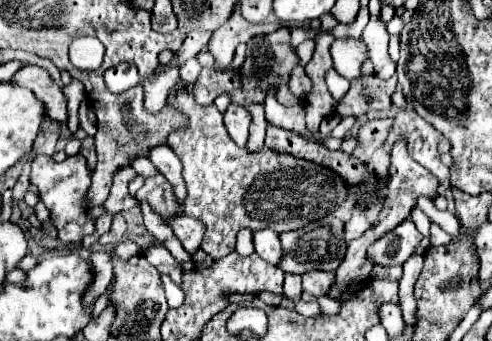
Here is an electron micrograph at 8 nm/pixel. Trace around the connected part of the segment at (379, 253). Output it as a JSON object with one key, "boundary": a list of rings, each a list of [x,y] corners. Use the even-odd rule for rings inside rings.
{"boundary":[[[407,218],[397,228],[393,228],[389,234],[375,242],[377,260],[373,260],[373,246],[369,246],[367,258],[377,266],[403,266],[407,258],[415,254],[415,248],[419,246],[421,238],[421,232]]]}

